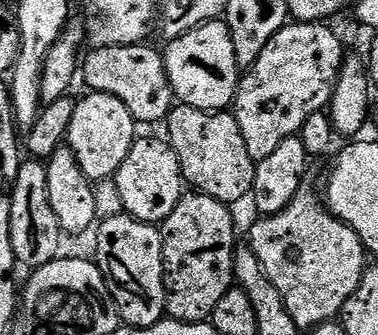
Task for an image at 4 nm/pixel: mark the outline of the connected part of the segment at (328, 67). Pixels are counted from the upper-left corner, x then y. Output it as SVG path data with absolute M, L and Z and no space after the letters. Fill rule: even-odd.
M297 21L282 26L277 36L265 44L265 52L240 77L233 113L254 162L265 160L281 140L296 137L311 114L330 107L345 51L342 40L329 27Z

